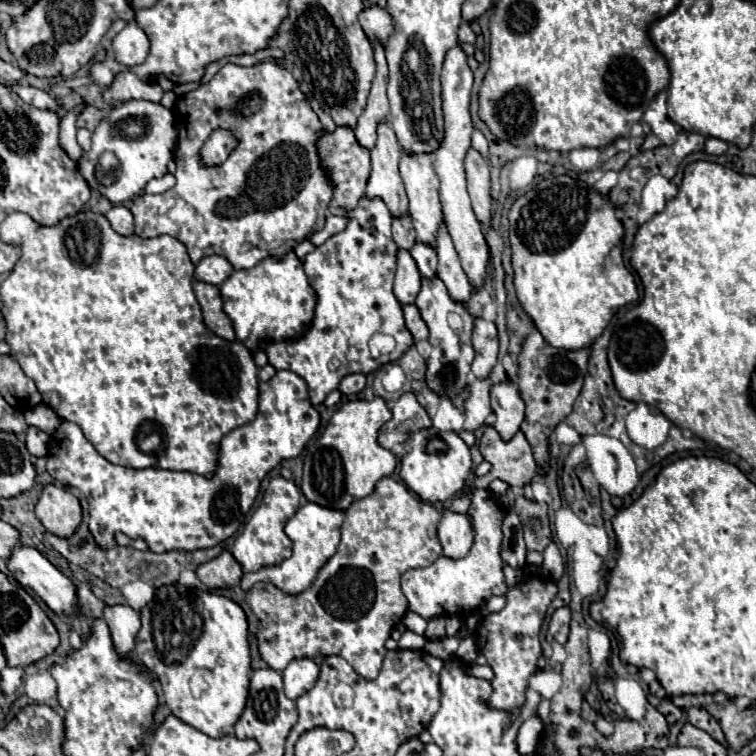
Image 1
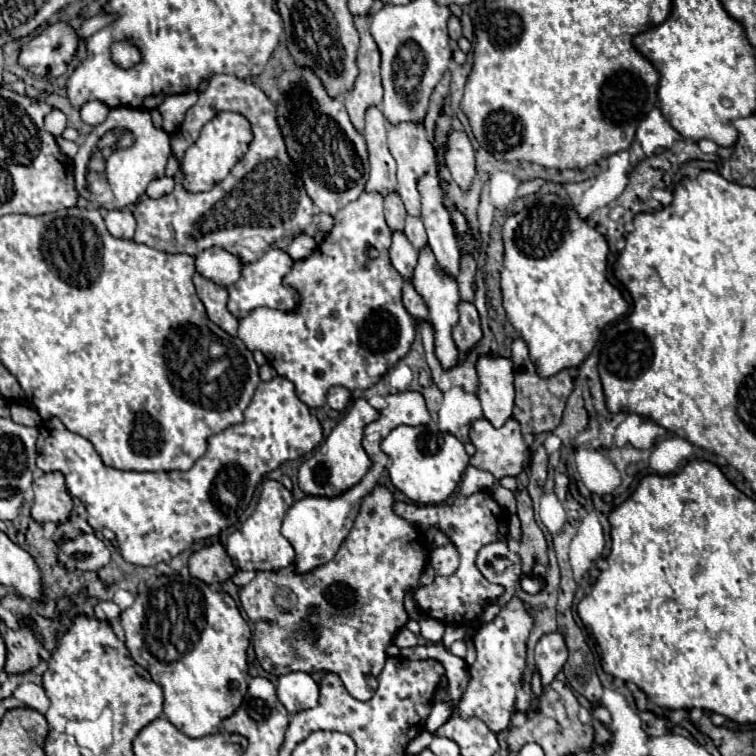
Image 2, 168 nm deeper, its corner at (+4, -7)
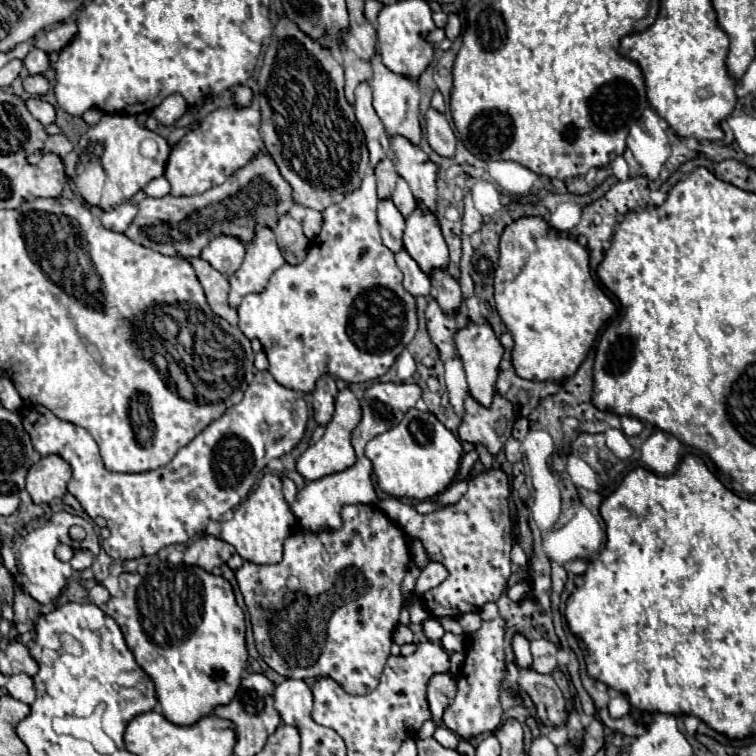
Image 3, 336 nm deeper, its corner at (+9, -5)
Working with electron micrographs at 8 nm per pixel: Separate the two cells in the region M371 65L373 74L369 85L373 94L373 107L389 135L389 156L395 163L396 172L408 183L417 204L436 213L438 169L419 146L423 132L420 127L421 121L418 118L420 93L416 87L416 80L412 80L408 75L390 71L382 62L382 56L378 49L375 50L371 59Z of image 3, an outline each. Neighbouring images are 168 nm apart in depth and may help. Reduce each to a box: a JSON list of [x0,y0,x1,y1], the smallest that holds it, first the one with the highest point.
[[369,50,421,145],[389,135,437,212]]

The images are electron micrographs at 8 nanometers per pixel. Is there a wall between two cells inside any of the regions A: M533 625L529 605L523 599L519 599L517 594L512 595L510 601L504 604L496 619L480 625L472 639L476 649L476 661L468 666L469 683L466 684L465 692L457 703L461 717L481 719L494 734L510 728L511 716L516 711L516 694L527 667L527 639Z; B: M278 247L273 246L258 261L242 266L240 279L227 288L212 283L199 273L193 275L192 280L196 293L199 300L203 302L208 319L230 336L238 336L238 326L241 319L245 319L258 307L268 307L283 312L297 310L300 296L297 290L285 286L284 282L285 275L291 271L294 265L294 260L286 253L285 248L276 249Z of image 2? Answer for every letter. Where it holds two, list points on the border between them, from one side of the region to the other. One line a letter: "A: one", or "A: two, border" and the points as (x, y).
A: one
B: two, border (226, 288), (226, 308), (239, 321)

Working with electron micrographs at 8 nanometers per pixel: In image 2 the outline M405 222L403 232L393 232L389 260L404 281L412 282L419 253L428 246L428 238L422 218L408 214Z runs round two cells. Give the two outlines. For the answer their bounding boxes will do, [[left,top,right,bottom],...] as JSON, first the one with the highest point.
[[402,214,428,253],[389,231,419,282]]

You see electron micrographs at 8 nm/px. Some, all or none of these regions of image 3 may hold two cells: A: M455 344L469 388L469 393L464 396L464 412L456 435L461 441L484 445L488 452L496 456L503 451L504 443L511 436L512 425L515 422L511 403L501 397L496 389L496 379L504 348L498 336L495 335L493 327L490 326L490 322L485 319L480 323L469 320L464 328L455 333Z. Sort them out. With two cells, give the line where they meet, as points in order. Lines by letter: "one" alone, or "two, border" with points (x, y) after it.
A: two, border (496, 392), (493, 394), (488, 406), (481, 404), (469, 393)

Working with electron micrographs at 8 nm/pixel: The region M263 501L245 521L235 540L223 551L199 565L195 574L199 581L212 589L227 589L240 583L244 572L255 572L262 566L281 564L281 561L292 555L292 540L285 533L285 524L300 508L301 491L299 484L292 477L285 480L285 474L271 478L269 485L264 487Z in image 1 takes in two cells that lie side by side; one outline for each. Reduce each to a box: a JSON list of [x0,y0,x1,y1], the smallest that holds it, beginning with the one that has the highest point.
[[230,474,301,572],[195,547,243,590]]

